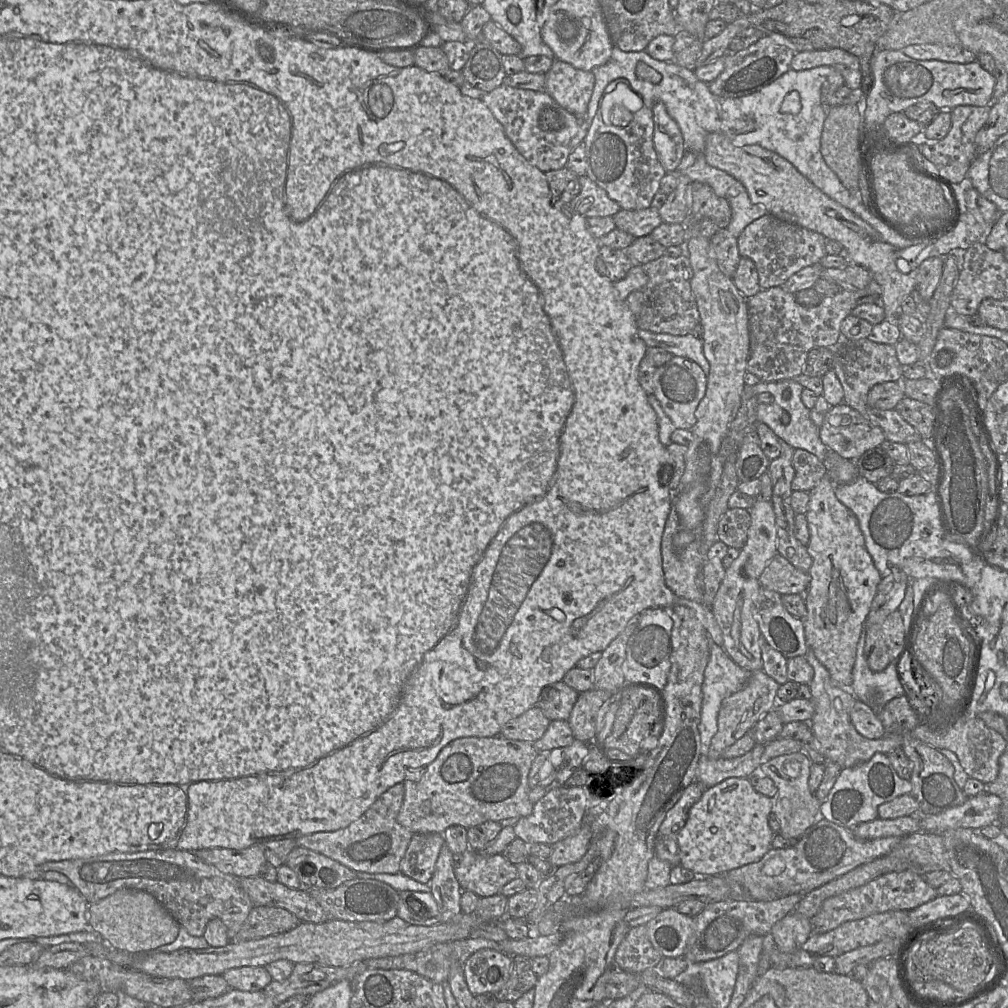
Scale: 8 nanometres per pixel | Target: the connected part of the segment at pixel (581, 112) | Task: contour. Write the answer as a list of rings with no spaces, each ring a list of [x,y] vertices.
[[[554,59],[551,68],[545,73],[544,91],[562,108],[584,121],[594,84],[592,71],[583,71]]]

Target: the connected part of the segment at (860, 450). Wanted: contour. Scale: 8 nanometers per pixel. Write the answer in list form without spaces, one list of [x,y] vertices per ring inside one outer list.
[[[845,402],[832,406],[824,414],[823,423],[819,428],[819,437],[825,446],[849,460],[857,460],[867,450],[881,446],[886,440],[885,434],[879,426],[871,423]]]

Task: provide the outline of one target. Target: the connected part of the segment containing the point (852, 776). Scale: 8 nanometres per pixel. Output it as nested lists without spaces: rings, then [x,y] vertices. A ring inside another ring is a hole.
[[[876,753],[870,760],[850,768],[843,768],[826,800],[820,803],[820,817],[848,829],[878,818],[878,807],[895,798],[912,794],[910,780],[901,778],[888,755]]]

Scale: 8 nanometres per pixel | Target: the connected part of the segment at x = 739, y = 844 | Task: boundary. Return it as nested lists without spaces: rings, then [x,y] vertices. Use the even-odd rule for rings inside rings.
[[[732,777],[706,788],[701,798],[691,807],[687,821],[678,833],[680,865],[693,871],[696,876],[716,876],[760,861],[772,848],[774,833],[768,823],[772,808],[772,799],[758,793],[748,778]]]

